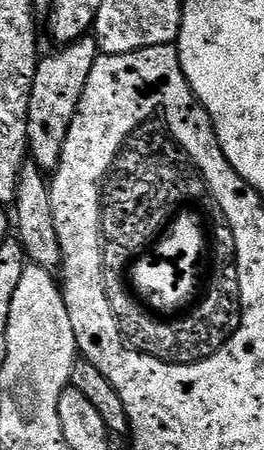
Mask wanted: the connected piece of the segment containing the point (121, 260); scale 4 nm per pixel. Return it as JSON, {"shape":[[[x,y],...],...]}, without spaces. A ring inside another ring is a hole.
{"shape":[[[104,245],[104,285],[106,298],[110,302],[110,310],[114,310],[114,318],[118,318],[120,329],[124,332],[124,339],[128,347],[137,348],[147,356],[165,360],[168,364],[196,364],[199,360],[210,358],[221,348],[234,333],[240,329],[240,294],[228,294],[228,290],[218,282],[212,285],[199,297],[200,305],[189,316],[181,318],[177,324],[171,324],[171,319],[161,318],[153,314],[126,287],[126,278],[122,276],[121,268],[127,269],[130,264],[128,246]],[[124,284],[125,288],[124,289]],[[138,303],[138,310],[136,304]]]}

